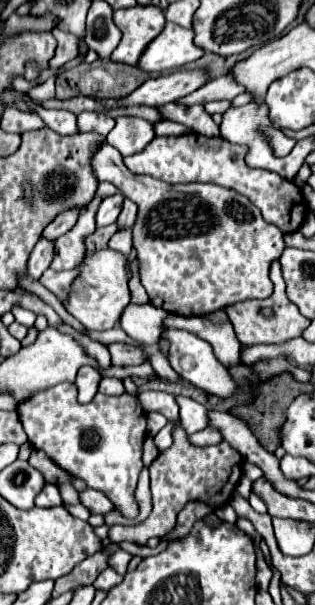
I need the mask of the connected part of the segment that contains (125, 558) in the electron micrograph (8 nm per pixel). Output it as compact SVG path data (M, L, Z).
M120 549L120 551L116 551L116 553L110 555L108 565L110 565L118 575L124 575L124 573L126 573L126 567L128 567L128 563L130 563L130 559L132 559L132 555L130 555L130 553L124 553L124 551Z

